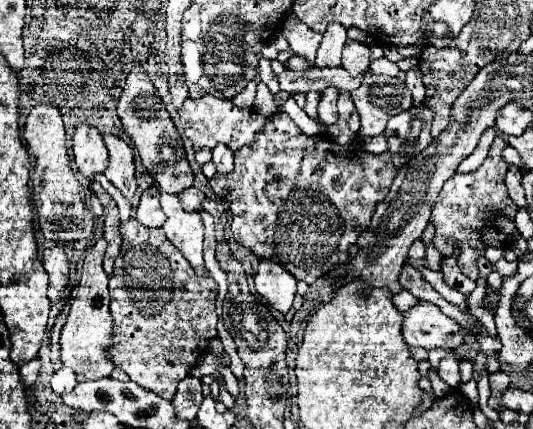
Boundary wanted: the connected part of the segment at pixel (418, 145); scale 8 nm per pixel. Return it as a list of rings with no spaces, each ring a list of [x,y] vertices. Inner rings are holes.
[[[425,104],[411,106],[411,110],[405,110],[387,122],[385,138],[395,166],[403,166],[407,158],[411,158],[411,152],[417,154],[433,142],[431,122],[433,110]]]

